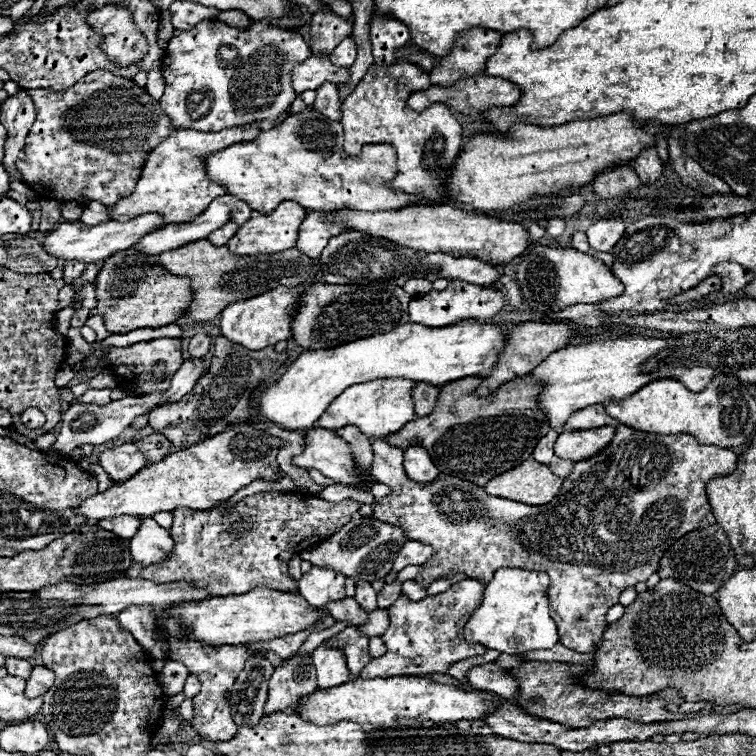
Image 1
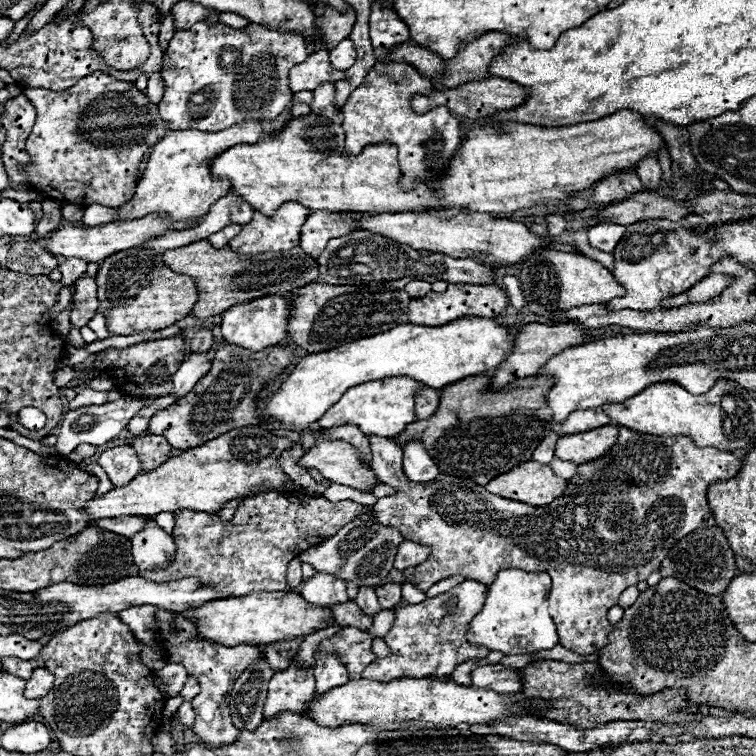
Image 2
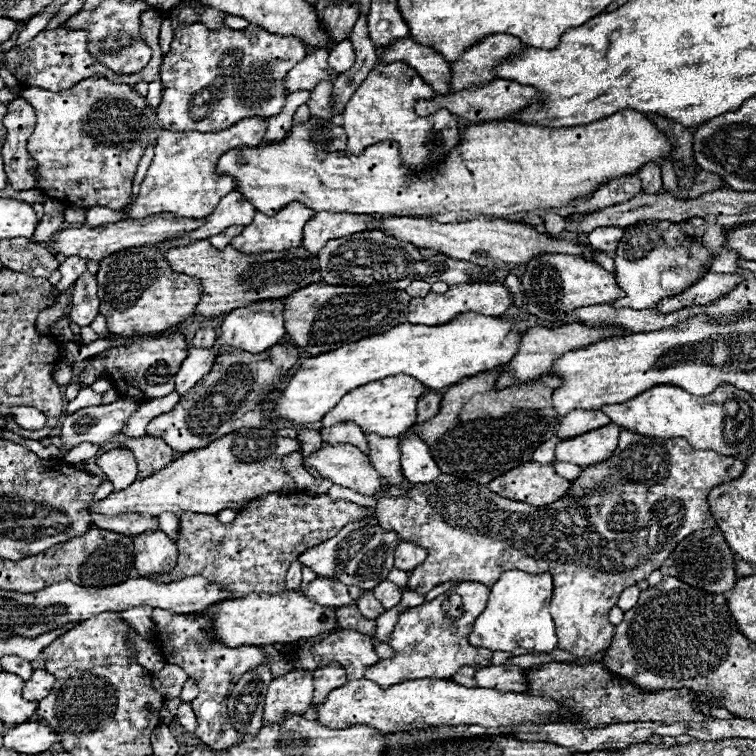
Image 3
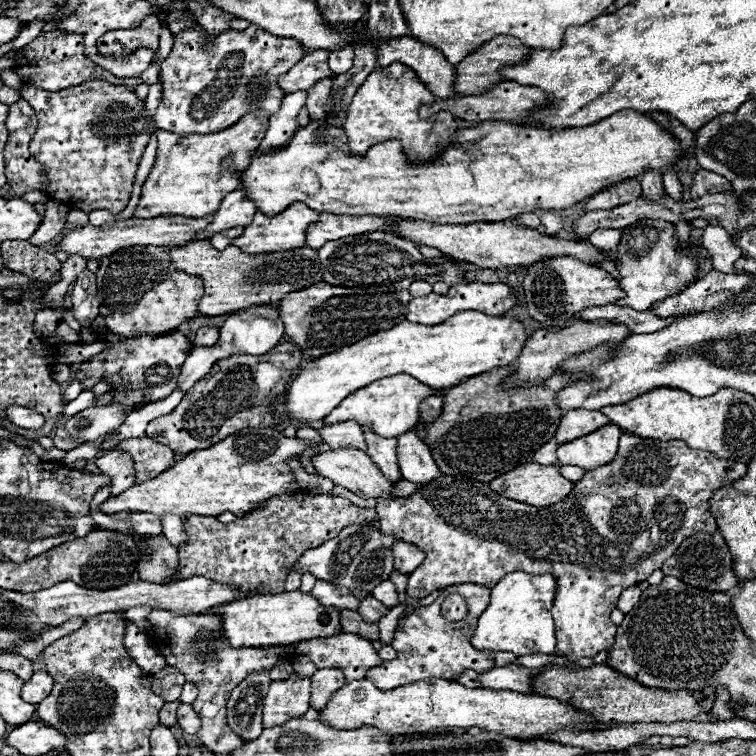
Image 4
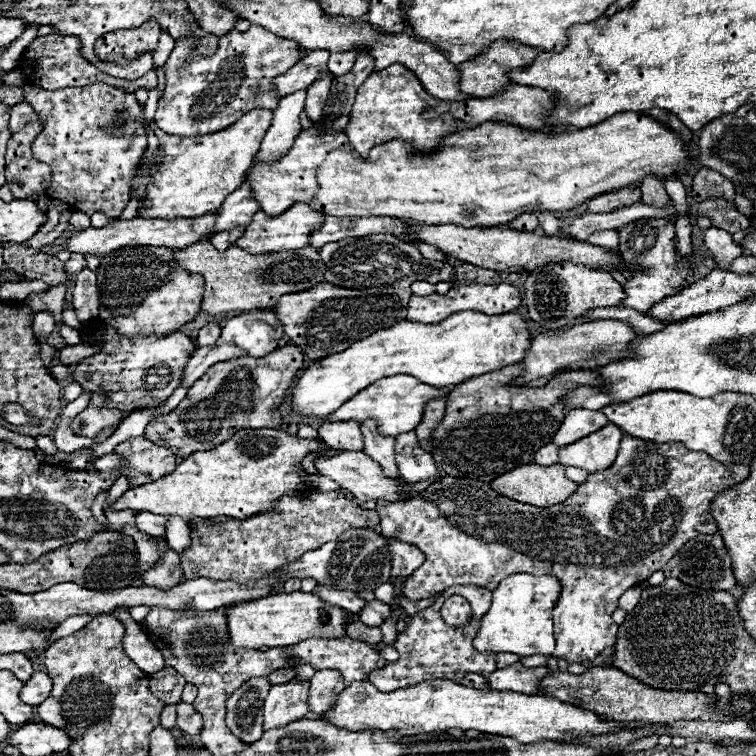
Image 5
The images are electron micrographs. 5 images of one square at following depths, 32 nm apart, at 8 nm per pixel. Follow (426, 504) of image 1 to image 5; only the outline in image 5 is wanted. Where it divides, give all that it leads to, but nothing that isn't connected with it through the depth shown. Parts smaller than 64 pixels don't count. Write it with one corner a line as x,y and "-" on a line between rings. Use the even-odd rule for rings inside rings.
368,420
368,422
360,424
360,428
362,428
362,436
364,436
364,452
374,462
380,464
386,478
398,478
400,472
398,472
396,458
394,458
396,440
378,434
378,428
376,428
374,420
-
624,434
614,464
606,470
588,474
586,482
576,488
574,496
556,506
536,508
520,504
500,496
490,484
480,480
442,476
422,494
414,494
408,500
380,500
376,512
380,514
380,530
384,536
414,544
426,554
424,564
406,578
404,596
410,600
430,598
458,584
474,584
494,590
500,580
516,572
556,576
562,584
562,592
570,590
572,598
568,600
572,602
570,608
554,608
556,650
552,656
572,664
594,660
604,648
614,646
618,624
612,622
612,612
616,610
620,596
630,586
636,586
648,580
656,570
662,570
692,536
716,534
718,530
710,514
710,502
718,492
746,480
746,476
748,466
744,464
722,464
712,460
706,452
688,450
680,442
658,444

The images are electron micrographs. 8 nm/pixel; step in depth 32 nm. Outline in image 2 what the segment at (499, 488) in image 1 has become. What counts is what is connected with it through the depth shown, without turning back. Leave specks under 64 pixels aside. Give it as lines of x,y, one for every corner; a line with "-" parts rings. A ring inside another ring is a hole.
524,462
504,476
496,476
486,484
490,494
518,500
530,506
544,506
556,500
566,488
566,480
556,476
550,466
538,462

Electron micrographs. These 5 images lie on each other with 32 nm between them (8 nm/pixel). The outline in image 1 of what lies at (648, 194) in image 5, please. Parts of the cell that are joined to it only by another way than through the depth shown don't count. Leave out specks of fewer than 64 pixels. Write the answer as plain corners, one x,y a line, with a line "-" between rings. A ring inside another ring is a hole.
654,146
644,148
644,152
638,154
638,158
634,160
634,170
644,184
654,184
660,178
662,160
658,158
658,152

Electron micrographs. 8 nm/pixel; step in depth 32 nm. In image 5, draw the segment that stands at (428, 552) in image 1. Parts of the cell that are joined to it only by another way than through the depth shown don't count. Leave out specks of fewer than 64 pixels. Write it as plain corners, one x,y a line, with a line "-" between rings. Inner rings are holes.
394,538
388,548
392,554
392,578
410,576
424,562
424,554
412,544

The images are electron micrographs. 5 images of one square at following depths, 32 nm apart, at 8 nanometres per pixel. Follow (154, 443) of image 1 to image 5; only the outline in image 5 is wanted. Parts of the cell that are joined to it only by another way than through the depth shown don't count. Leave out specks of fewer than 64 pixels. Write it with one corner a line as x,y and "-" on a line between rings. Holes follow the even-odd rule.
146,436
128,438
116,446
115,453
130,458
128,476
132,486
140,486
160,476
166,476
176,466
176,456
166,446
158,446
150,442

